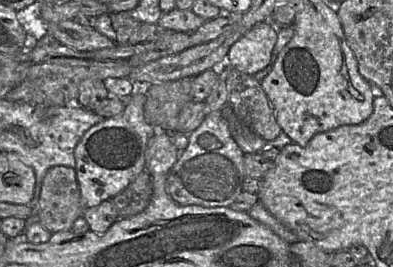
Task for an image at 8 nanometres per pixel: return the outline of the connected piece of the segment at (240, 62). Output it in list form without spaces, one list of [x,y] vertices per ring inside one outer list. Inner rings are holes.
[[[270,20],[256,24],[231,46],[226,58],[228,65],[248,75],[263,70],[270,62],[278,30]]]

